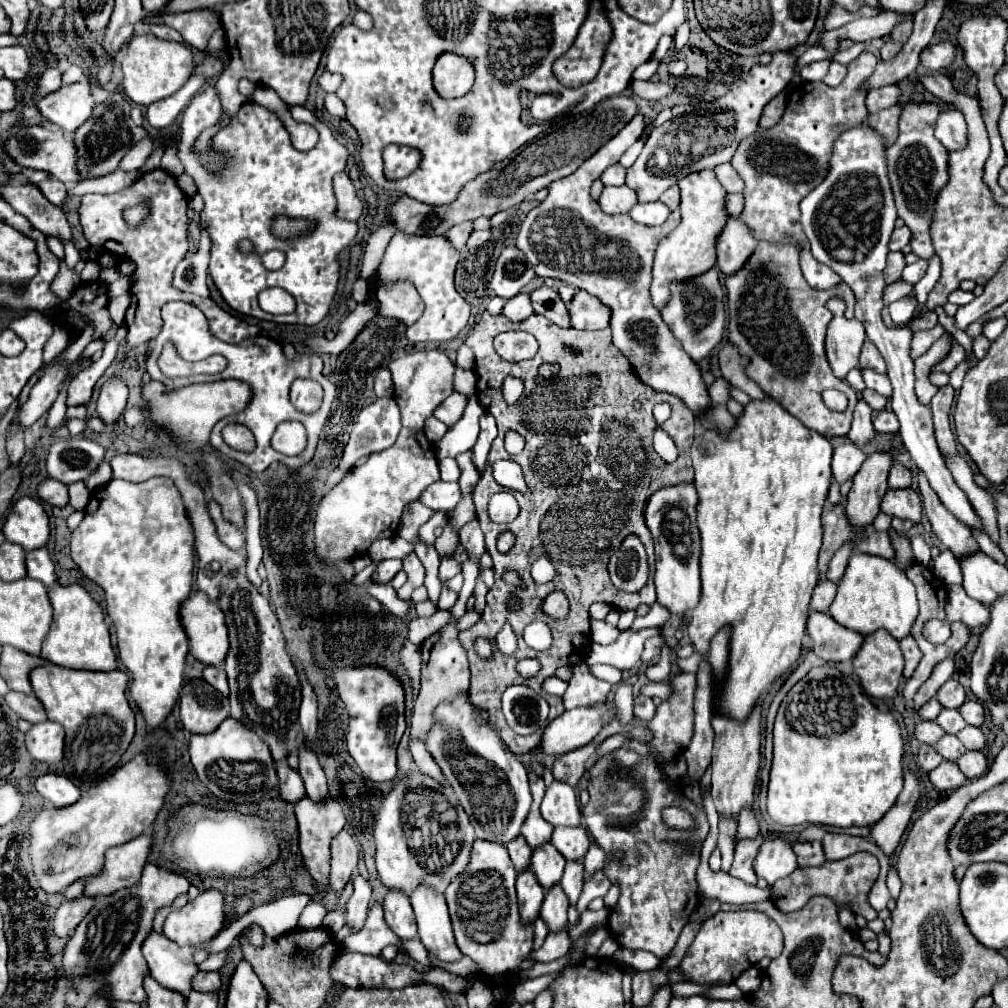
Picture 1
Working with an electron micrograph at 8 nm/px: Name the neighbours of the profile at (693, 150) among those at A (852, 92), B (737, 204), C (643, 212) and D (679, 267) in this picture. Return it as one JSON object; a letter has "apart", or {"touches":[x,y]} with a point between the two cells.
{"A":{"touches":[740,141]},"B":"apart","C":{"touches":[648,201]},"D":{"touches":[693,172]}}

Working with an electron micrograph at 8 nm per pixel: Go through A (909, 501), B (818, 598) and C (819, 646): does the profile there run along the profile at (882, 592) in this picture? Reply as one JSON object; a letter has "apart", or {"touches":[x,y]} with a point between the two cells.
{"A":"apart","B":{"touches":[833,599]},"C":{"touches":[845,627]}}

